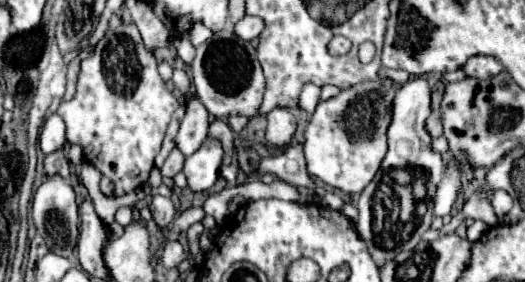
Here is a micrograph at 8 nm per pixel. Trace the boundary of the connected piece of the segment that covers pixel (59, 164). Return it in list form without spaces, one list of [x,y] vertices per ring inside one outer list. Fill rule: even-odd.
[[[64,150],[48,154],[44,160],[44,170],[46,170],[46,176],[60,174],[62,178],[70,178],[70,162],[66,160]]]

